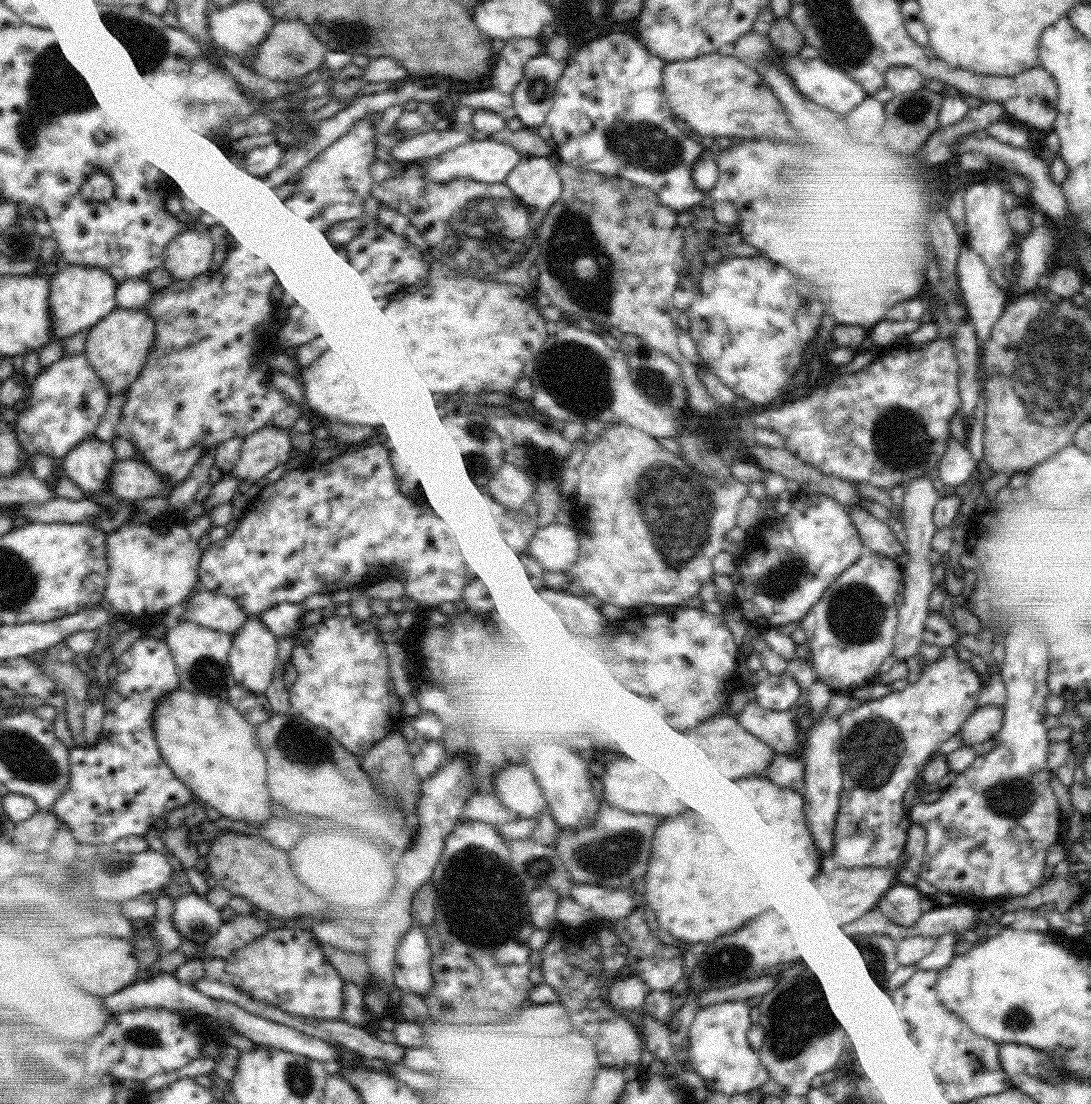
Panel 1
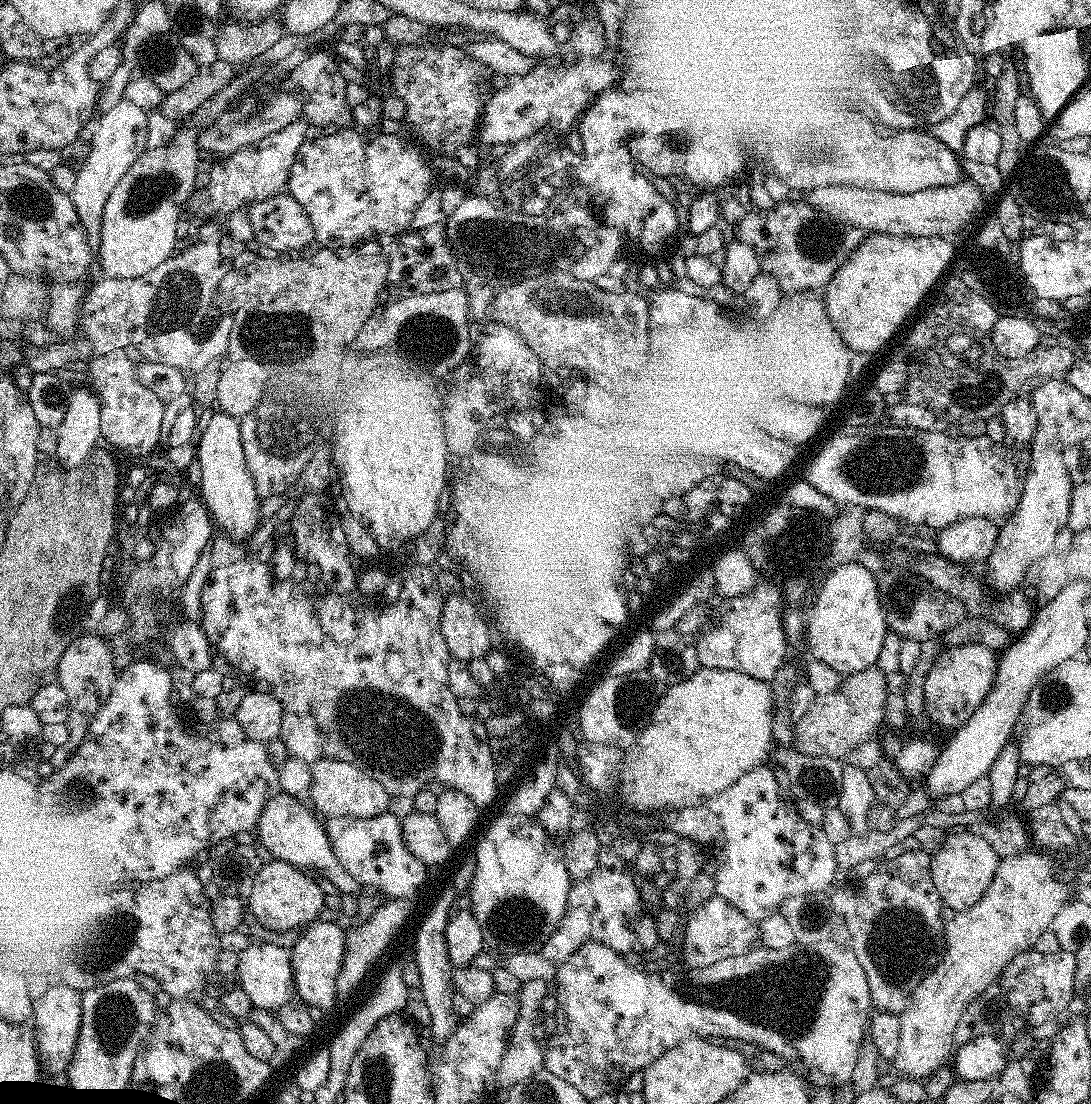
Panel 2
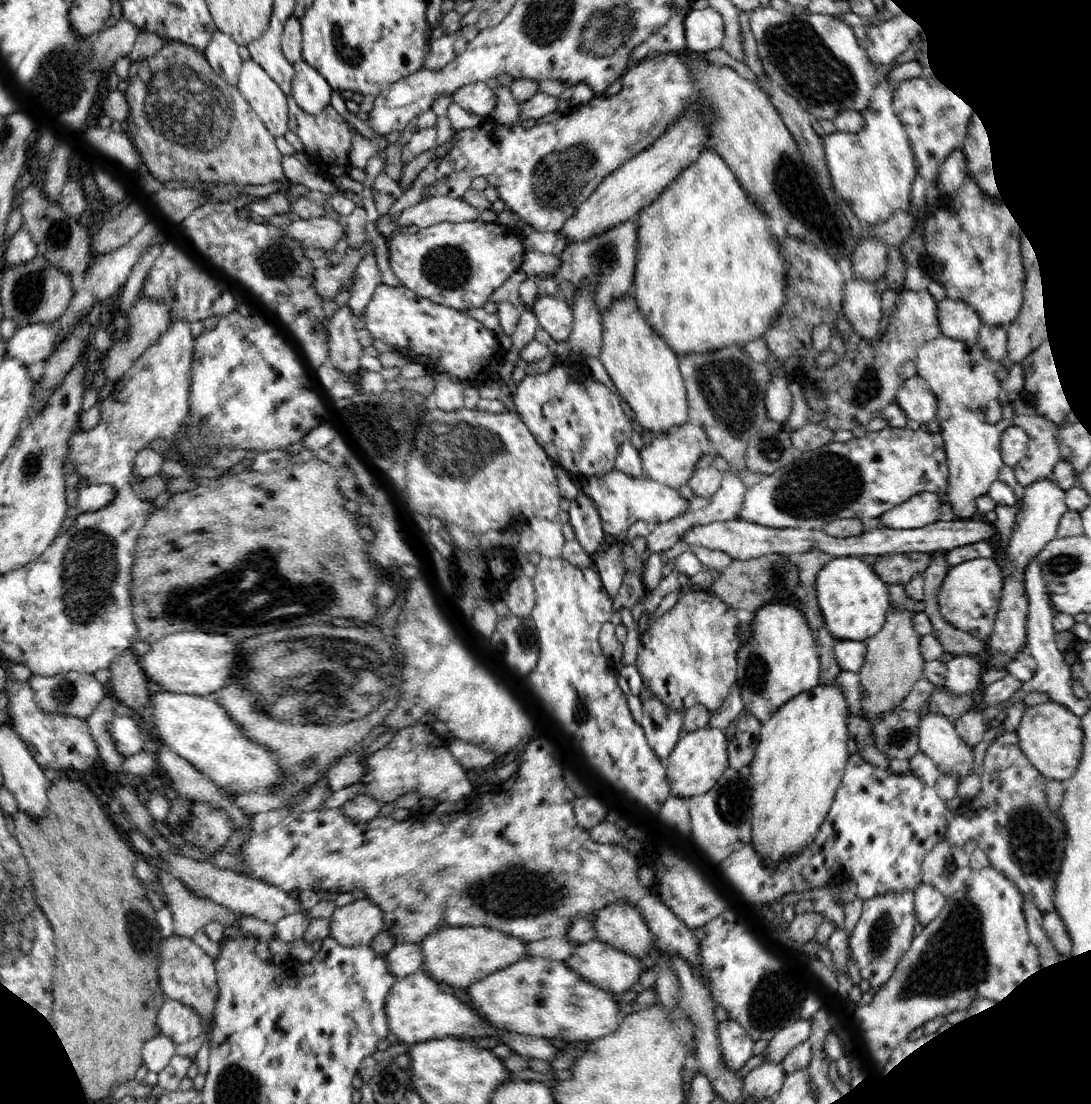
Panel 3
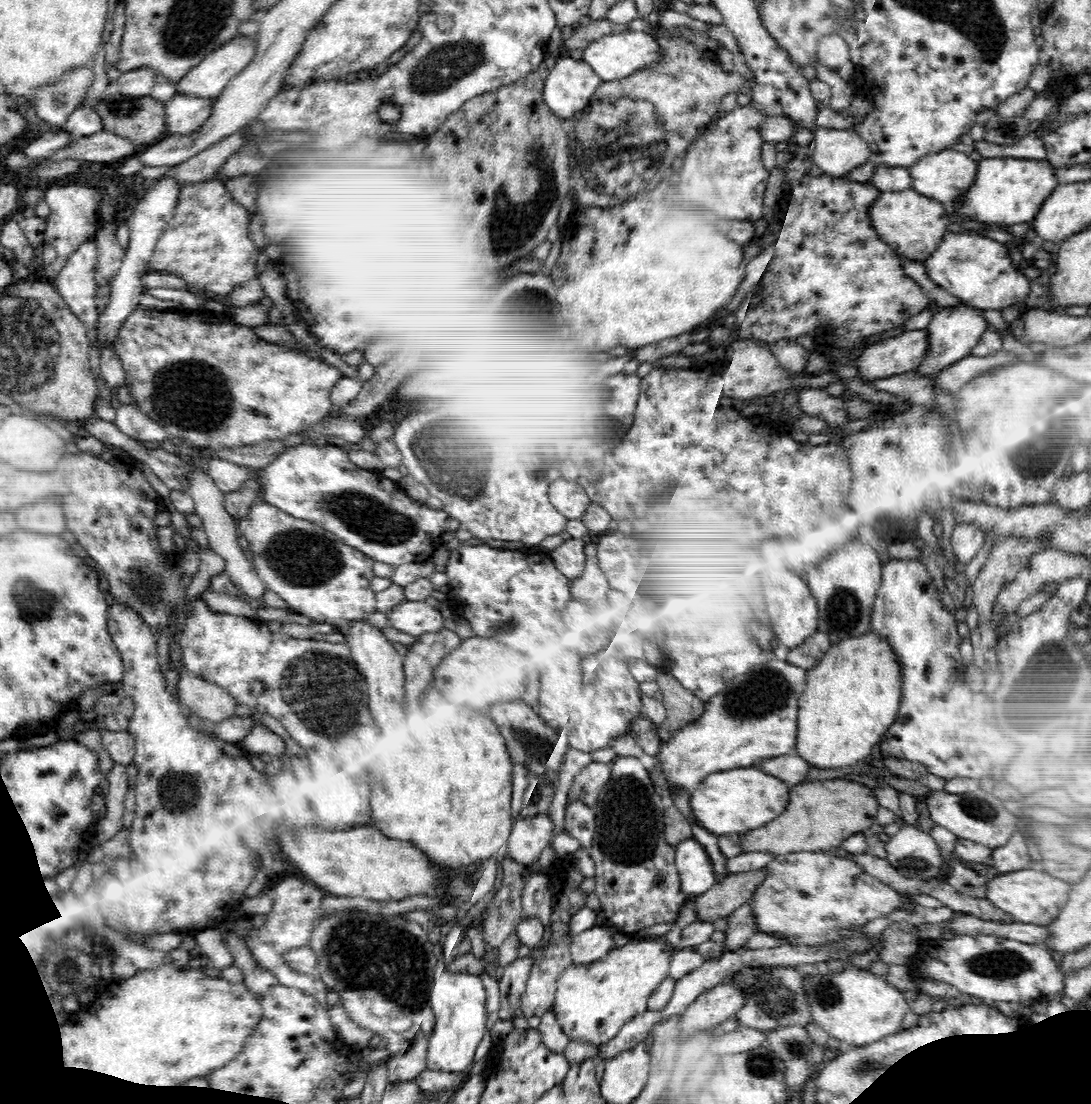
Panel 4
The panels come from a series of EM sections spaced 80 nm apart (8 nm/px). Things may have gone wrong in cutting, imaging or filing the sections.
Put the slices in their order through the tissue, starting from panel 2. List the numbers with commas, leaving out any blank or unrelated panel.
2, 3, 1, 4

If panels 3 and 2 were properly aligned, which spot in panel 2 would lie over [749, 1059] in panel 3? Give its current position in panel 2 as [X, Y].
[462, 951]

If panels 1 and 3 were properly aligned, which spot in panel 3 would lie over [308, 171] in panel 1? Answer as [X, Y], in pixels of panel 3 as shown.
[285, 887]

